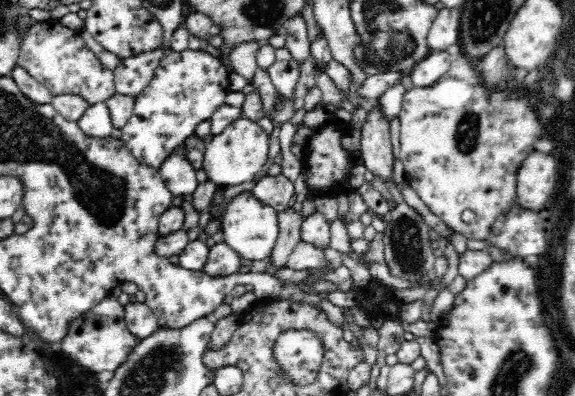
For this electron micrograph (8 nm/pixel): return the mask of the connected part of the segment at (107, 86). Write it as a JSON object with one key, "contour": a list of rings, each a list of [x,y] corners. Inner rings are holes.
{"contour":[[[33,22],[22,43],[17,65],[31,77],[46,86],[52,95],[72,94],[83,97],[91,105],[105,102],[116,93],[113,71],[107,69],[85,47],[79,33],[63,27],[58,22]]]}

